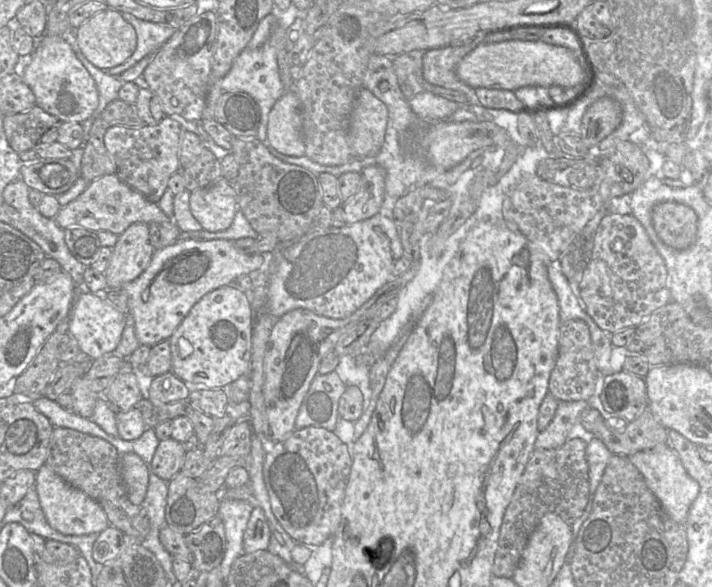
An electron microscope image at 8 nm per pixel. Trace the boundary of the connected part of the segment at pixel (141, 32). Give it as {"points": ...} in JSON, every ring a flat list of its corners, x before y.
{"points":[[126,12,121,13,123,18,134,27,137,45,135,52,124,63,110,69,101,69,112,76,120,76,145,56,155,53,176,31,168,25,144,21]]}

